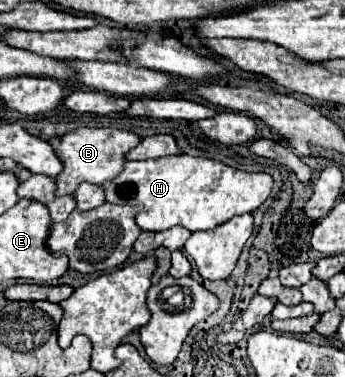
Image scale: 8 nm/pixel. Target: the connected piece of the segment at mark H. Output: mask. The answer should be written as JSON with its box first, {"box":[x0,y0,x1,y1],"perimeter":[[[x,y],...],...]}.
{"box":[103,155,273,231],"perimeter":[[[171,155],[147,161],[127,161],[125,169],[111,181],[103,185],[107,201],[119,205],[137,205],[141,211],[137,213],[137,225],[143,231],[163,231],[173,225],[183,225],[189,231],[205,231],[213,229],[219,223],[243,213],[253,213],[261,207],[273,189],[273,177],[269,173],[247,173],[241,169],[233,169],[221,161],[207,157],[191,157],[191,155]]]}

